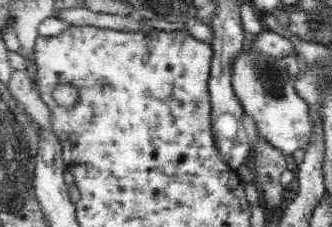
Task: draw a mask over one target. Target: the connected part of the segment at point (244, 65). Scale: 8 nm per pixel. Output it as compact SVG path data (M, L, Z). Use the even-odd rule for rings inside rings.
M242 51L231 63L232 88L241 109L252 119L259 137L284 154L306 149L312 135L308 104L295 91L295 79L289 77L286 64L259 51Z

